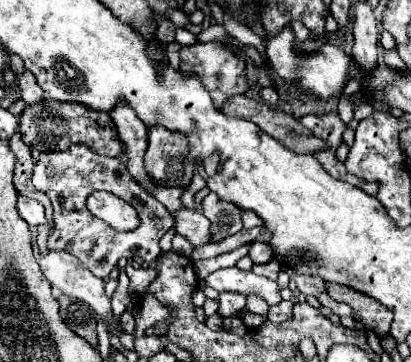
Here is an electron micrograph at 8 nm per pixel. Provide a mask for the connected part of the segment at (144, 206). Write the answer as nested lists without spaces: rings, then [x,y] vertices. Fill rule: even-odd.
[[[69,147],[61,153],[41,153],[33,169],[33,185],[45,193],[53,205],[53,231],[49,235],[51,251],[67,251],[75,255],[83,267],[93,271],[97,277],[109,277],[111,269],[121,257],[141,257],[145,263],[153,263],[159,257],[159,239],[171,229],[173,217],[169,211],[133,179],[127,167],[117,157],[95,155],[89,147]],[[93,191],[109,191],[137,209],[139,227],[121,233],[111,229],[105,221],[91,215],[85,199]]]

